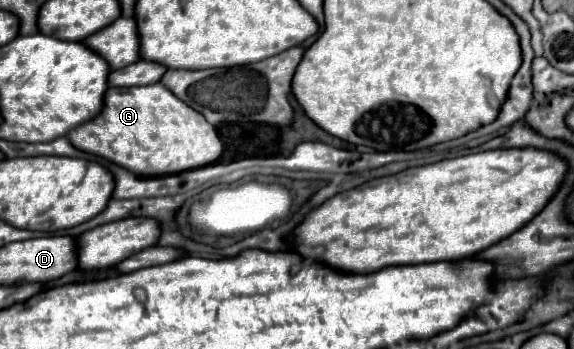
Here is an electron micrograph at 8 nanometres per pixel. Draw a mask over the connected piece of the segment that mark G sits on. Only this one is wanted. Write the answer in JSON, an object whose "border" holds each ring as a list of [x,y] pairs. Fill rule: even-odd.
{"border":[[[162,84],[108,88],[100,116],[68,132],[68,140],[72,140],[82,152],[120,164],[122,168],[146,178],[174,174],[164,170],[184,172],[188,168],[212,164],[224,150],[214,126],[208,124],[202,114],[172,96]]]}

